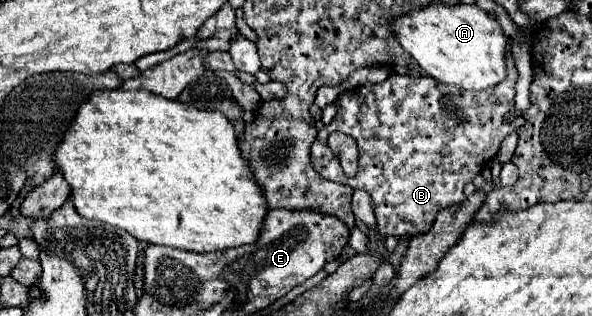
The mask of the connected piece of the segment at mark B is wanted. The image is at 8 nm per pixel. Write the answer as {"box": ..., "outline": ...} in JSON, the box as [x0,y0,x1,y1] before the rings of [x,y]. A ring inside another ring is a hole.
{"box":[329,50,521,236],"outline":[[[507,50],[507,76],[503,82],[489,90],[473,92],[457,86],[445,86],[429,76],[399,76],[391,74],[381,84],[363,84],[337,98],[339,112],[329,124],[331,132],[339,130],[357,140],[359,146],[359,170],[349,178],[351,188],[363,188],[371,200],[377,216],[377,226],[383,236],[417,236],[425,234],[435,216],[453,204],[465,200],[463,188],[471,182],[487,162],[491,162],[501,142],[521,126],[519,118],[507,118],[507,112],[515,108],[515,82],[517,68],[513,54]],[[395,218],[403,218],[407,224],[395,224]]]}

